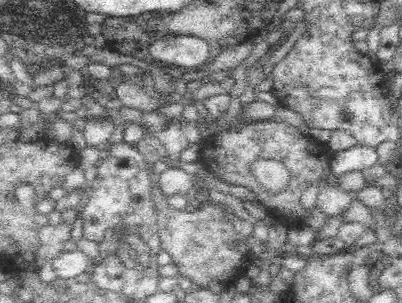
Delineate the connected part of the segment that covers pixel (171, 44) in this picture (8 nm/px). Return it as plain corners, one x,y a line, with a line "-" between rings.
168,34
147,46
154,62
180,67
197,67
208,60
209,42
193,35

